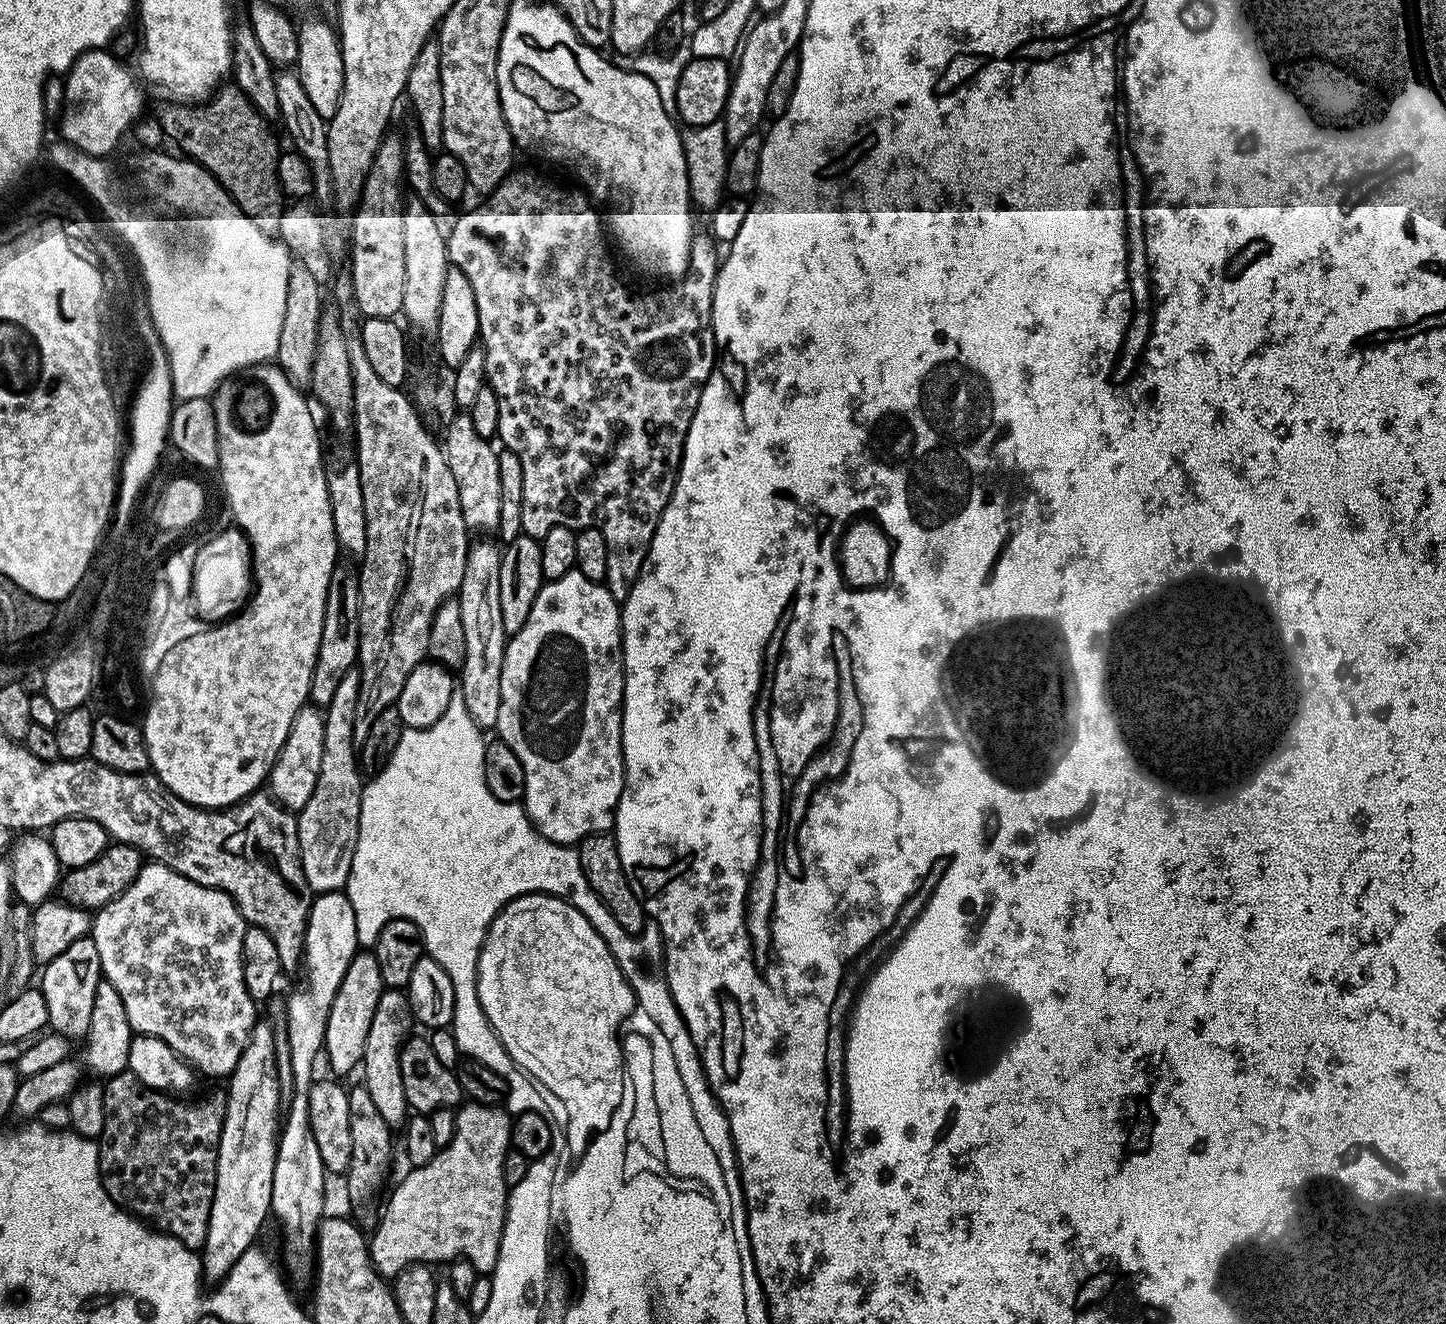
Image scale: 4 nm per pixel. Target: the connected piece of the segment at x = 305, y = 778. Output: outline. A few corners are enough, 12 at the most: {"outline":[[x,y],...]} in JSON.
{"outline":[[321,709],[294,714],[266,781],[281,808],[298,814],[322,770]]}

